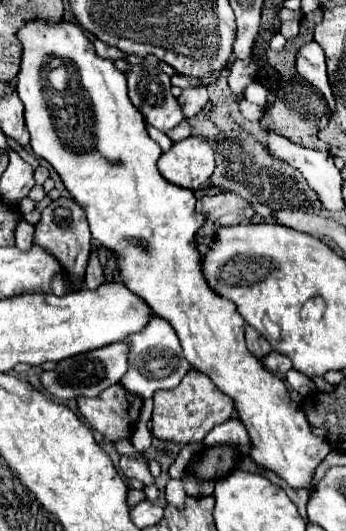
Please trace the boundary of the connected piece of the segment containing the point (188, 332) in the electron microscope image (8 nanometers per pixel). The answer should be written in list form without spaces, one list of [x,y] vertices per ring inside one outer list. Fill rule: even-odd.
[[[44,19],[26,21],[16,37],[22,43],[16,91],[24,103],[24,119],[30,131],[32,151],[58,171],[72,199],[84,209],[92,237],[116,257],[122,283],[142,297],[158,317],[170,321],[180,337],[188,363],[208,375],[222,393],[234,399],[238,417],[252,439],[252,461],[272,469],[294,489],[312,485],[312,475],[320,461],[330,453],[330,445],[326,439],[316,437],[306,415],[296,411],[296,405],[292,407],[282,379],[268,371],[248,351],[244,341],[244,319],[238,315],[234,303],[210,289],[202,273],[202,255],[194,241],[196,231],[206,223],[206,213],[196,211],[196,197],[190,189],[176,187],[158,173],[156,161],[162,155],[162,149],[150,139],[144,115],[132,105],[124,73],[114,65],[114,59],[98,57],[84,29],[72,21],[60,21],[54,25]],[[130,239],[138,239],[140,245],[128,245]]]

